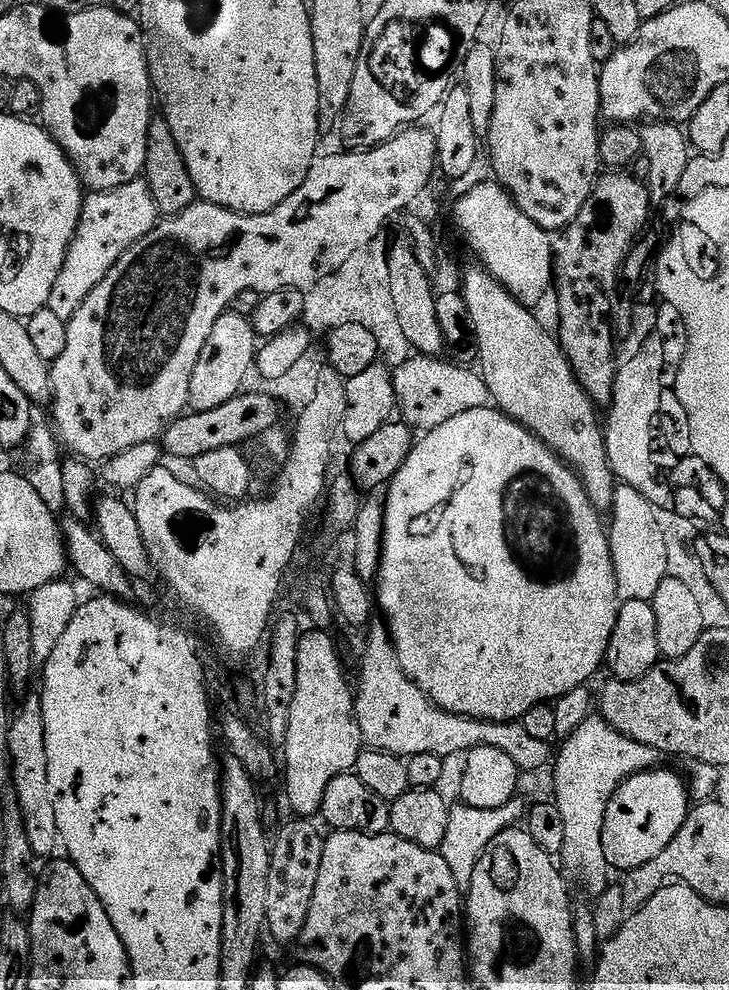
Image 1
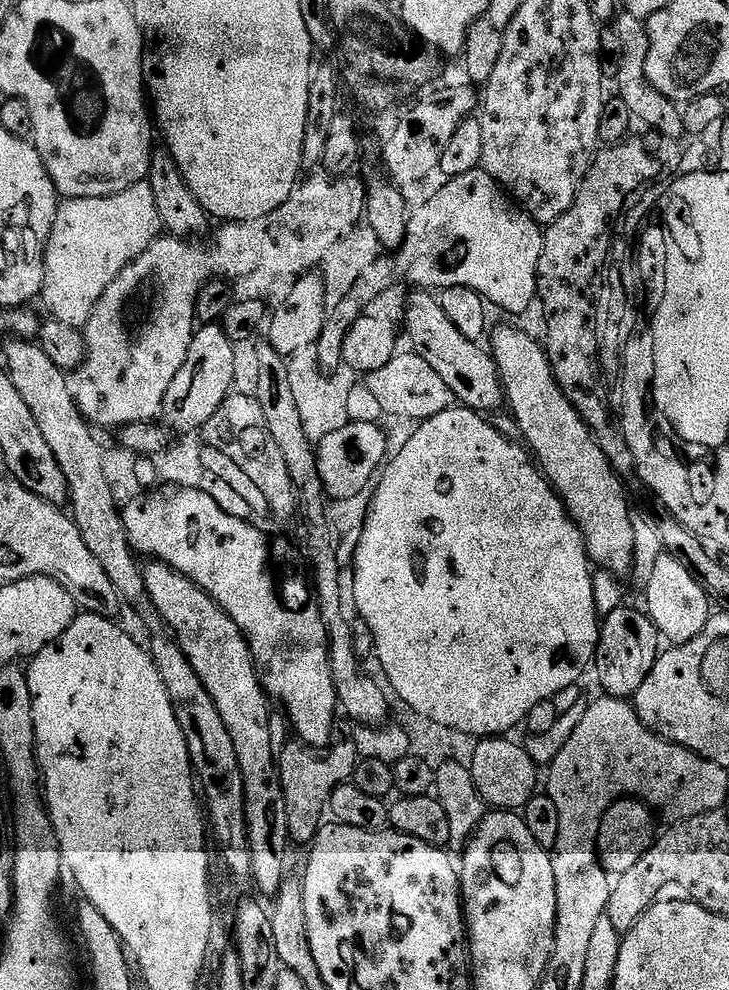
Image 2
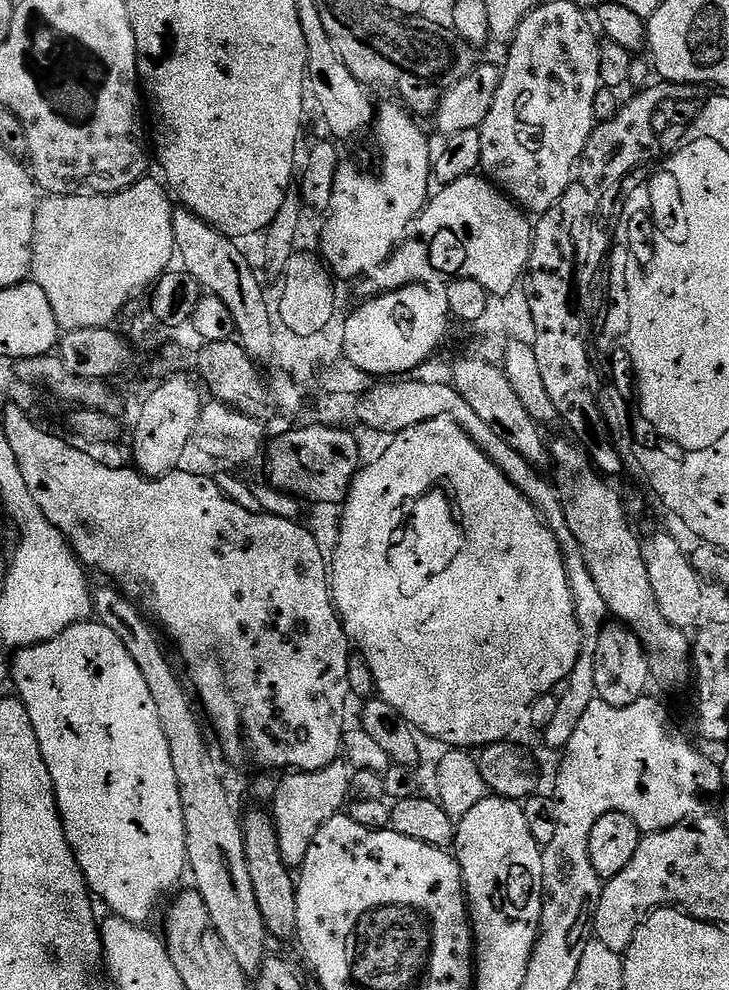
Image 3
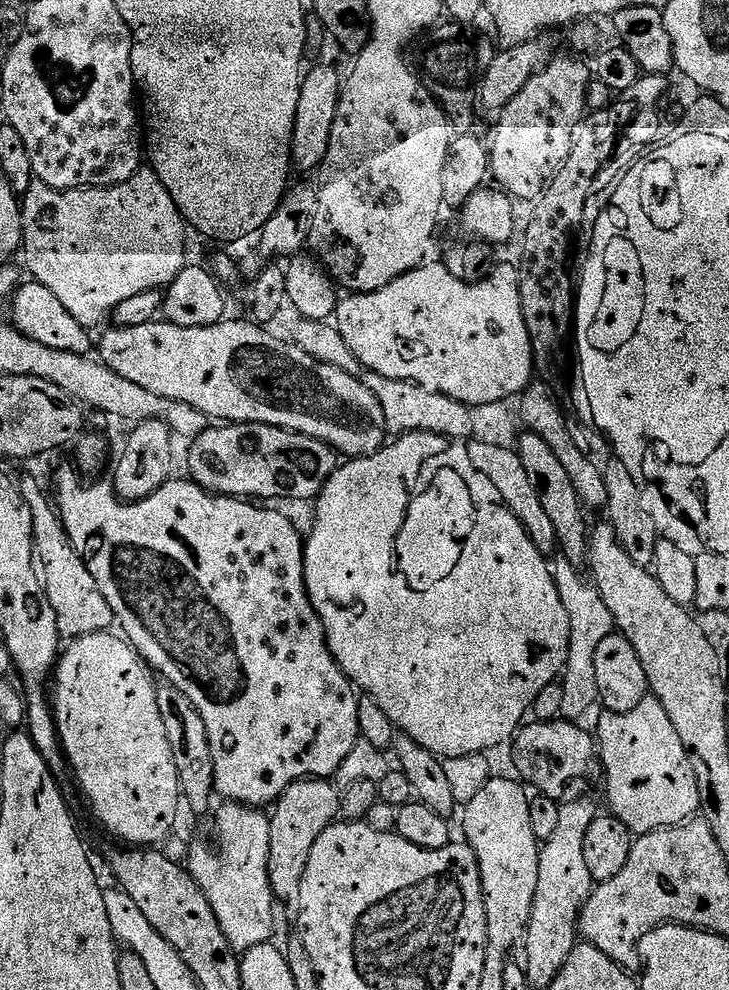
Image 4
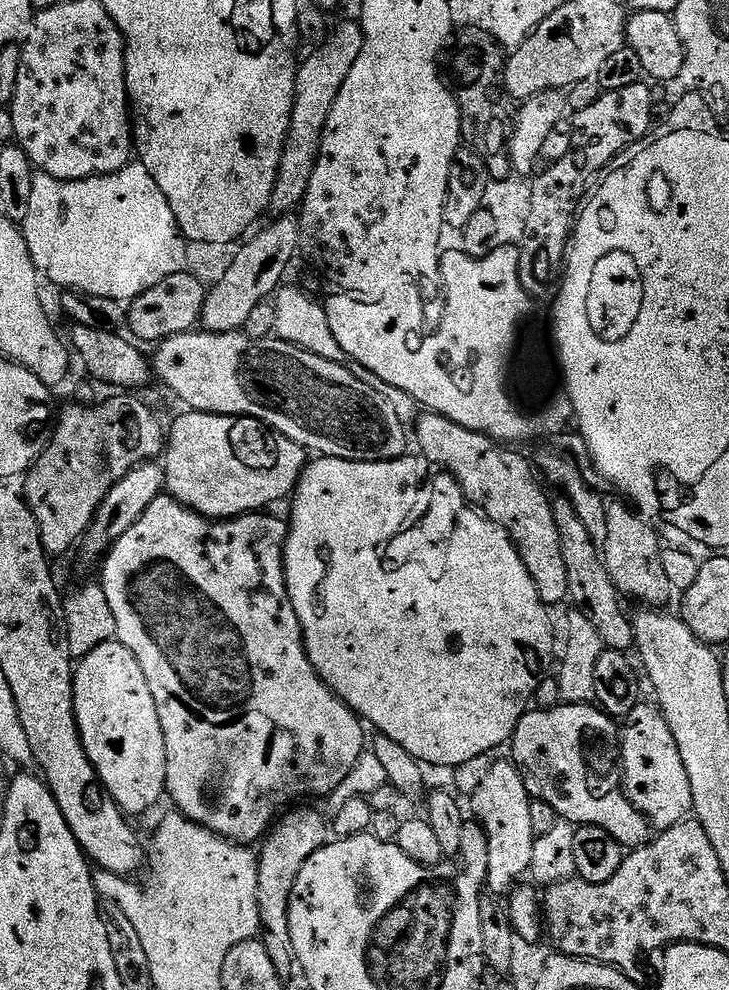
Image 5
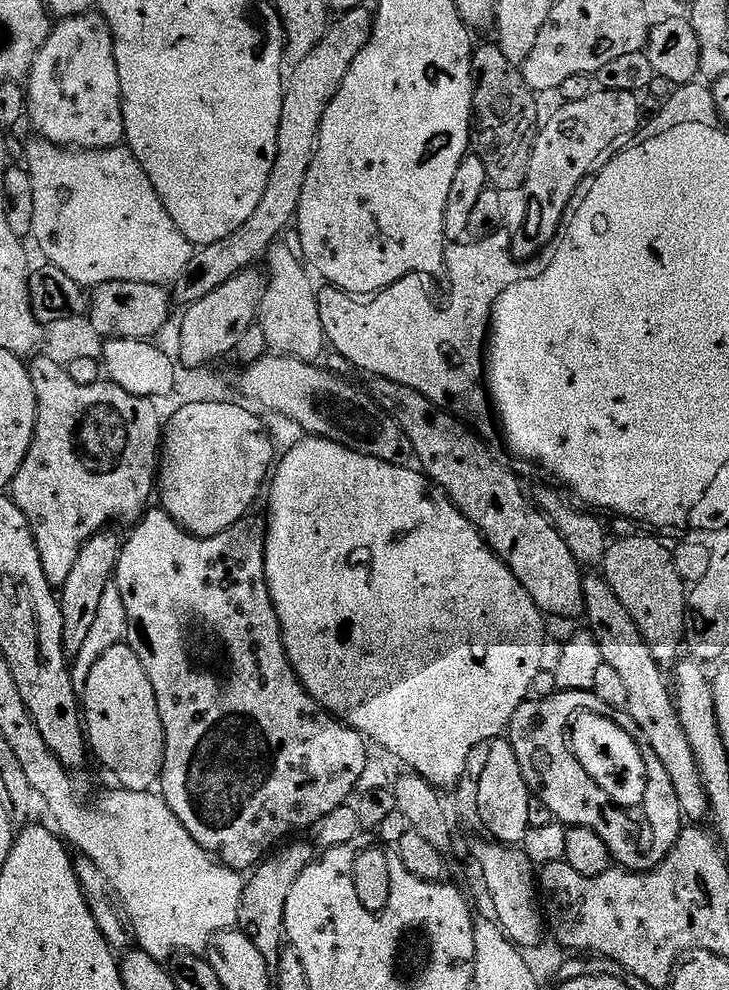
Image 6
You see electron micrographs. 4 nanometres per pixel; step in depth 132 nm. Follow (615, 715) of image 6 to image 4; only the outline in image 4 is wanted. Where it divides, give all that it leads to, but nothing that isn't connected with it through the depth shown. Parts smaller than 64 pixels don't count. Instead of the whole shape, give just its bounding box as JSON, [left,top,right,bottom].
[510,718,598,802]

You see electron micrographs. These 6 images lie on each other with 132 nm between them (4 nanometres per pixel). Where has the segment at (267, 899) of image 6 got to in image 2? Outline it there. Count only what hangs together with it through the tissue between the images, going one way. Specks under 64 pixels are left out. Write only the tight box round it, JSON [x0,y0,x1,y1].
[279,738,358,845]

